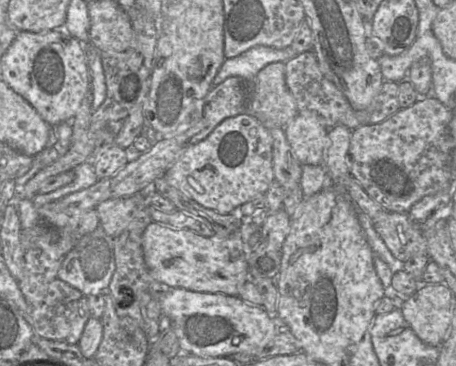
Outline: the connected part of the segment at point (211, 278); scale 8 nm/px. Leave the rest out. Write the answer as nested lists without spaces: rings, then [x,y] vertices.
[[[153,221],[143,232],[142,248],[152,277],[168,286],[166,288],[238,296],[242,285],[249,280],[247,243],[242,241],[241,226],[227,237],[216,234],[203,237],[189,229],[173,228]]]

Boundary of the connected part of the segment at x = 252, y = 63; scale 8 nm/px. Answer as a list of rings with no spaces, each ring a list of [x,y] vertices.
[[[255,46],[239,56],[225,59],[211,84],[211,89],[232,76],[239,77],[248,83],[266,65],[273,62],[285,63],[295,55],[290,47],[276,49],[268,46]]]

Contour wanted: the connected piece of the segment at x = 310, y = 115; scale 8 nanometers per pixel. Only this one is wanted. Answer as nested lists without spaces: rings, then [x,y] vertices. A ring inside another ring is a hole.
[[[302,111],[284,127],[293,157],[300,165],[323,165],[328,128],[316,112]]]

